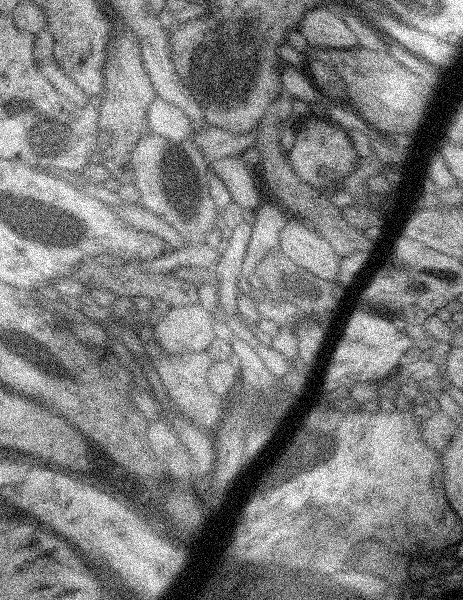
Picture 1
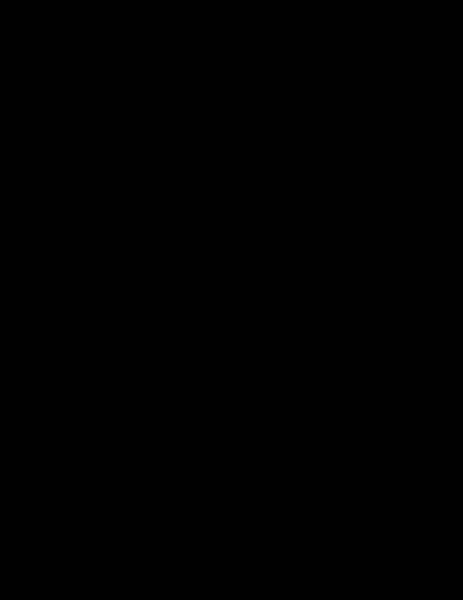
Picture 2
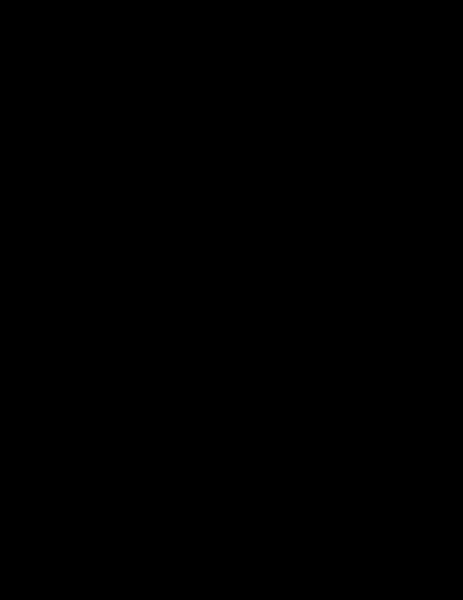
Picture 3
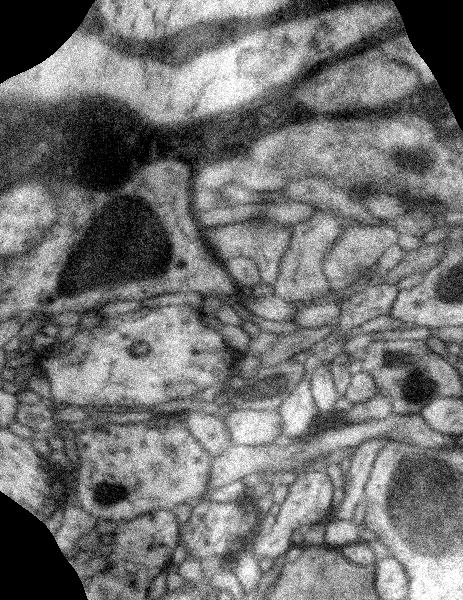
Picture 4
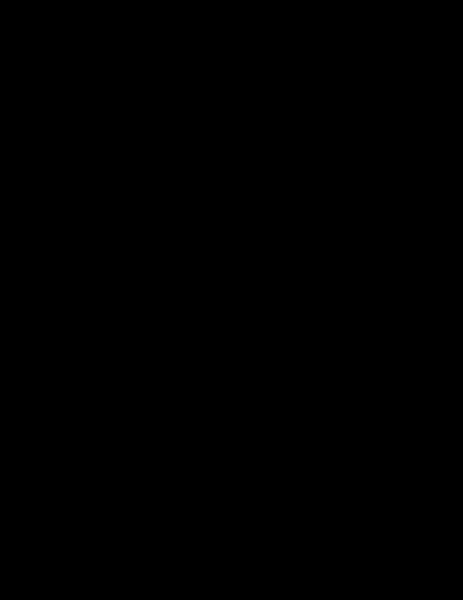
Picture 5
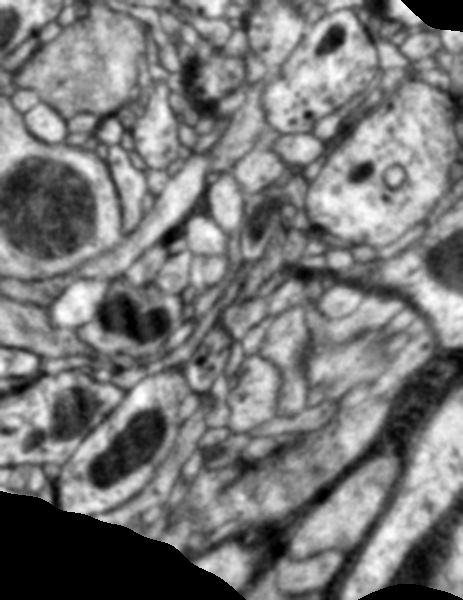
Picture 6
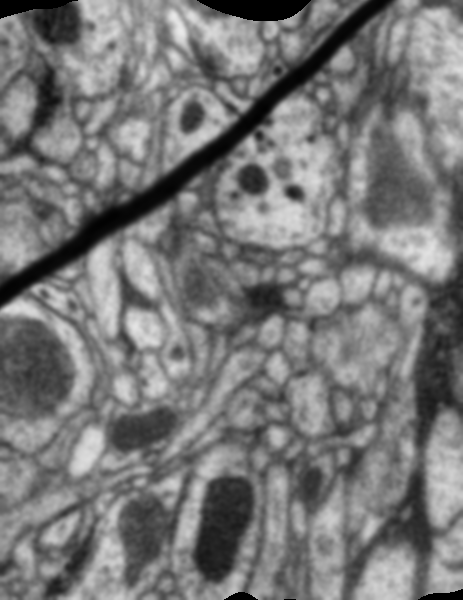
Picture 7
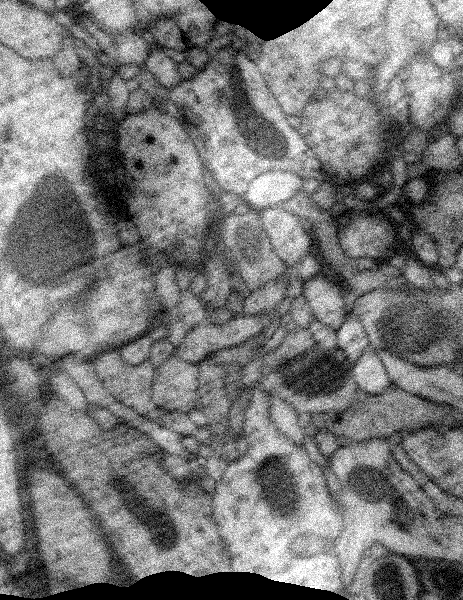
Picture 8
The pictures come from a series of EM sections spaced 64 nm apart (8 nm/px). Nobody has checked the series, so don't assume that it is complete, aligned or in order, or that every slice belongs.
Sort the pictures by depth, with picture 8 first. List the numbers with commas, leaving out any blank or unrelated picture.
8, 1, 4, 6, 7

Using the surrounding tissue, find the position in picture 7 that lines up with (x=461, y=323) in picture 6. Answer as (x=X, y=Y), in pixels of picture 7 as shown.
(x=433, y=260)

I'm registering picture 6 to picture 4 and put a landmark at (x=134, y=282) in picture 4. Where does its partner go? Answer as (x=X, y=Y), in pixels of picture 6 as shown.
(x=445, y=230)

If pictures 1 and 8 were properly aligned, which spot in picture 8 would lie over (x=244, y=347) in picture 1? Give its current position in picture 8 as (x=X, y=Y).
(x=170, y=323)

